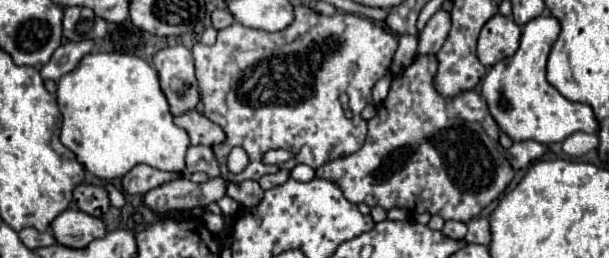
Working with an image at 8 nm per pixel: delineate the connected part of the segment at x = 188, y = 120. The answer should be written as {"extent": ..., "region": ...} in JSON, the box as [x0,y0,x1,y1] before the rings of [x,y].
{"extent":[175,112,227,146],"region":[[[189,112],[189,114],[177,116],[175,124],[189,134],[191,146],[199,146],[199,144],[215,146],[215,144],[223,144],[227,138],[221,126],[213,124],[199,112]]]}

